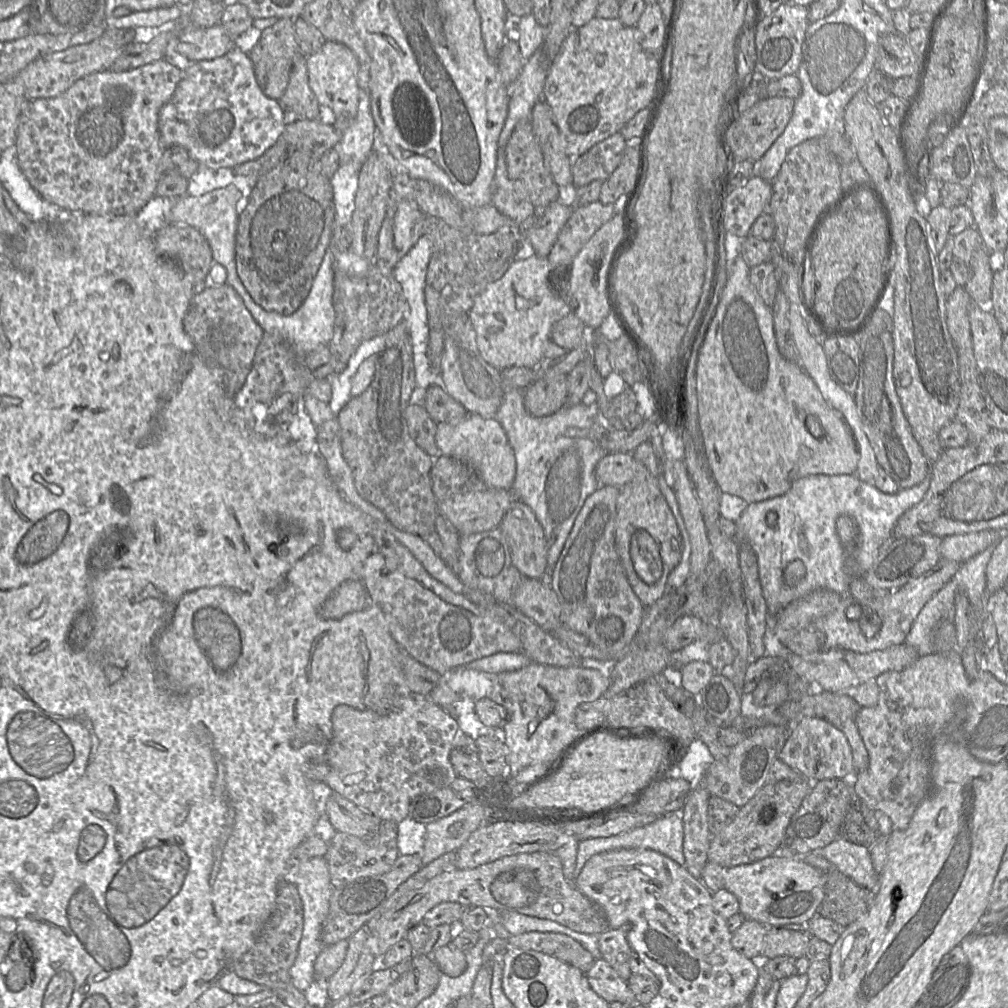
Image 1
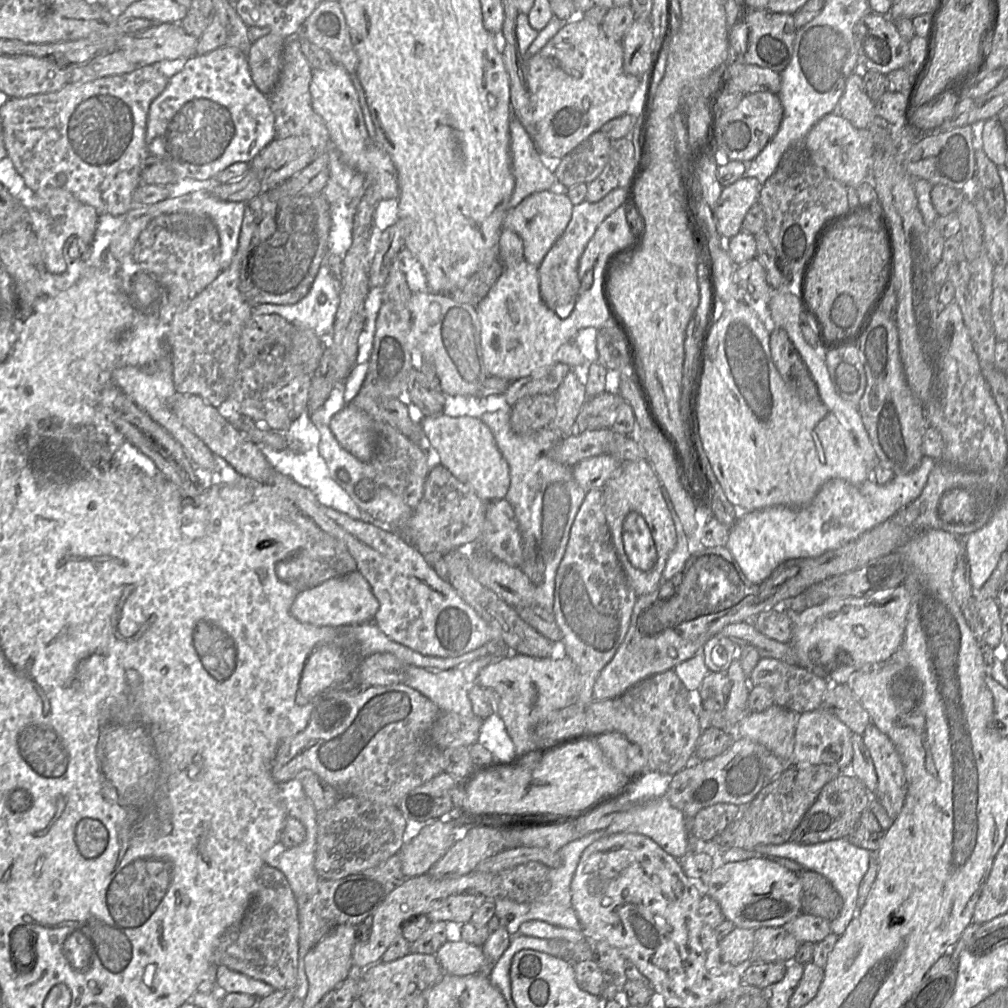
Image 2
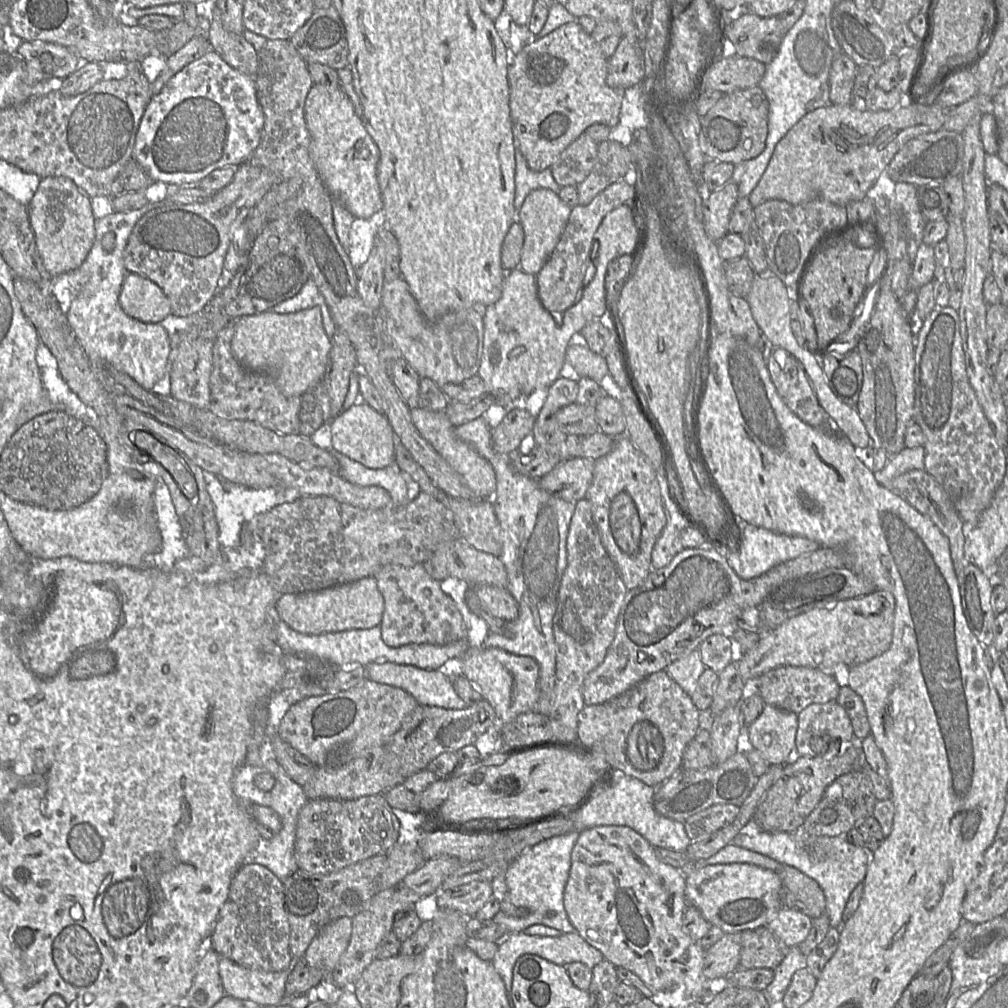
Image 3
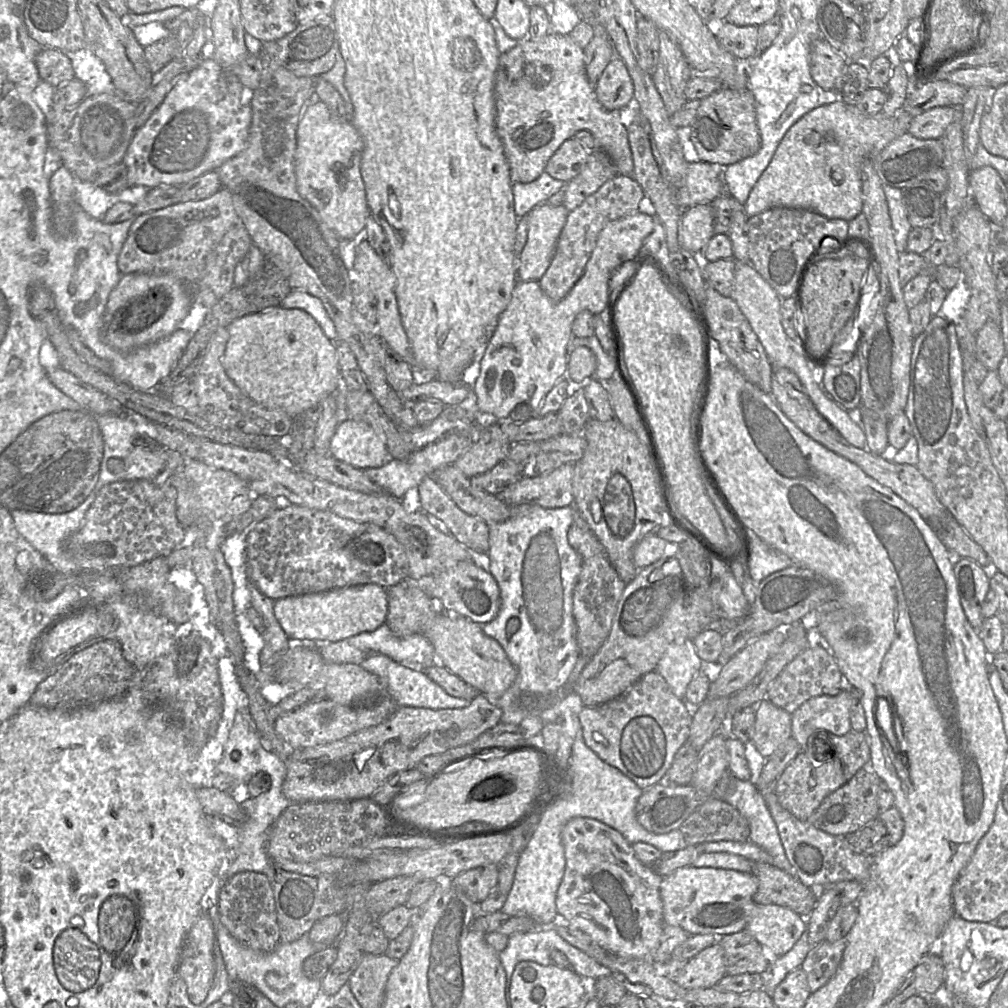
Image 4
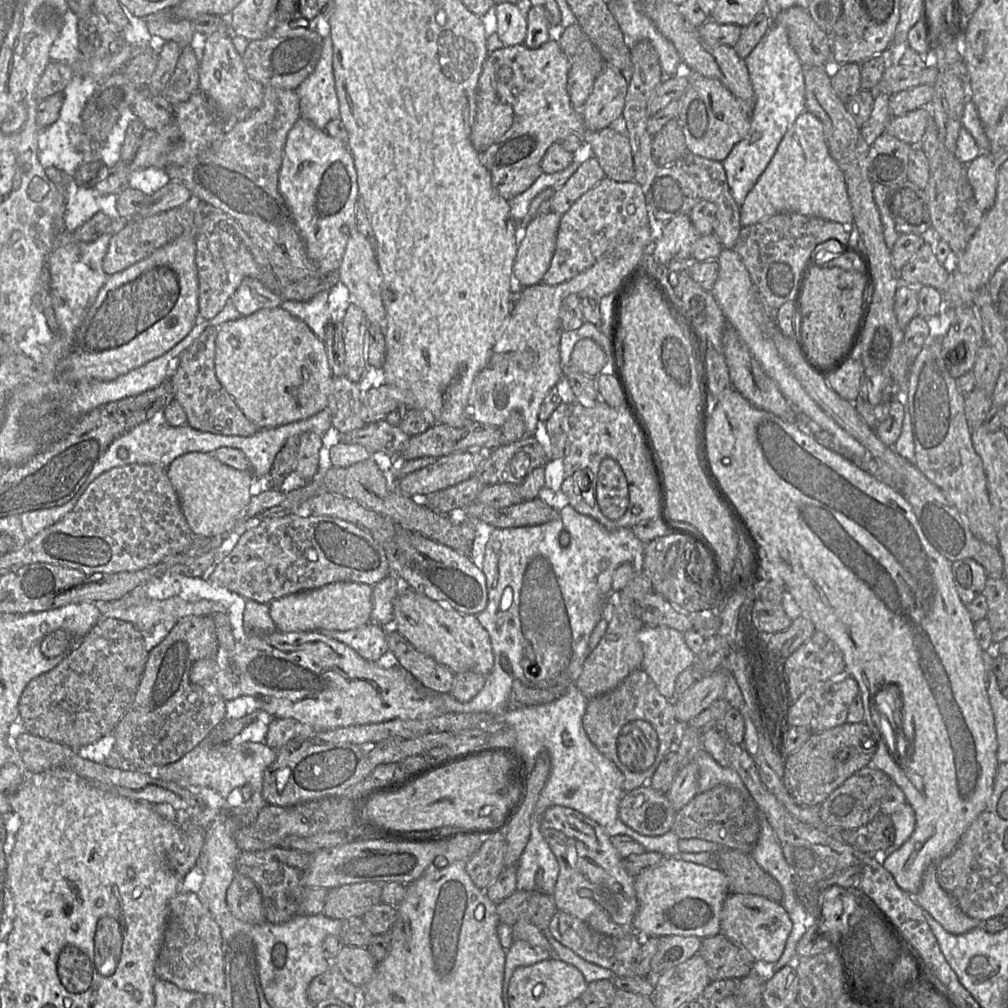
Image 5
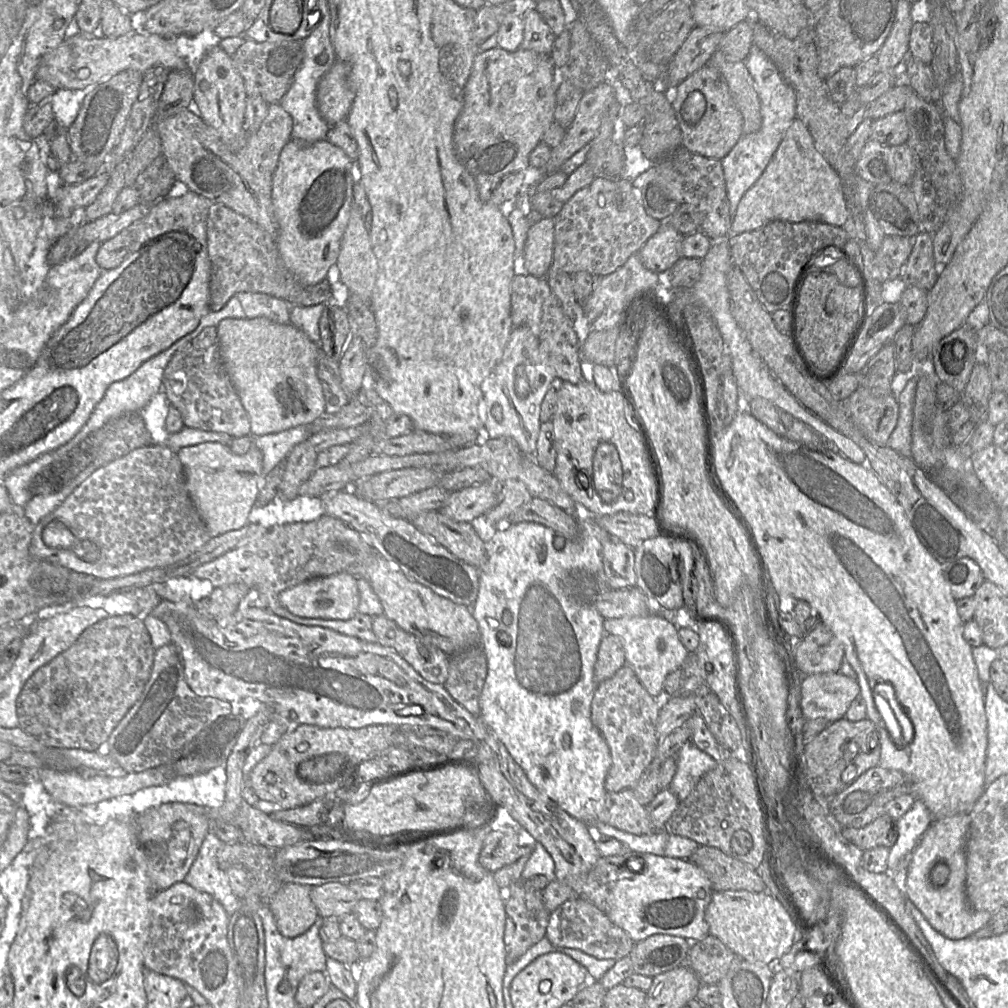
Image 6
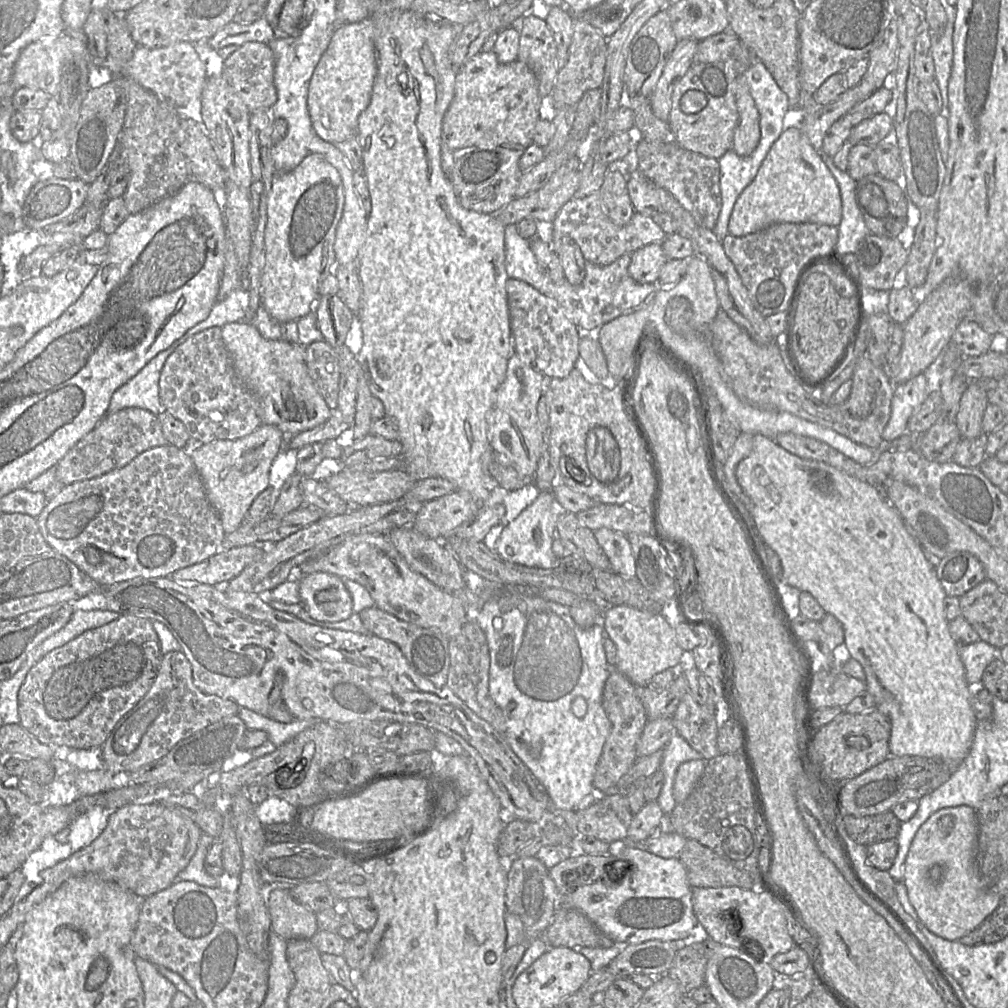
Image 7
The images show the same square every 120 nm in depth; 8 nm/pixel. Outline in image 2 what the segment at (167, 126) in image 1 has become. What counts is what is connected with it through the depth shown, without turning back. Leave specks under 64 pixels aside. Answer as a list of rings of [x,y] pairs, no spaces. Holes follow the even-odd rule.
[[[222,46],[204,55],[194,55],[188,58],[184,67],[176,75],[172,76],[164,91],[156,97],[149,108],[146,125],[146,145],[150,155],[157,156],[166,161],[176,175],[176,180],[185,178],[195,180],[207,180],[215,177],[228,166],[237,163],[250,163],[251,160],[275,138],[275,117],[270,108],[268,98],[255,86],[248,65],[247,54],[235,47]]]

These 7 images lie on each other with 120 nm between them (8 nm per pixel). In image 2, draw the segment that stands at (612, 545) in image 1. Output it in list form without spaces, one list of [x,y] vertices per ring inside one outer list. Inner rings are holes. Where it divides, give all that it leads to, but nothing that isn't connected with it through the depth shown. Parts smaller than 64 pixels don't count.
[[[603,489],[587,492],[555,576],[553,612],[562,639],[554,643],[559,652],[562,650],[561,655],[569,657],[577,668],[580,681],[574,704],[582,707],[594,701],[594,683],[623,642],[637,600],[614,547],[604,513],[604,501]]]

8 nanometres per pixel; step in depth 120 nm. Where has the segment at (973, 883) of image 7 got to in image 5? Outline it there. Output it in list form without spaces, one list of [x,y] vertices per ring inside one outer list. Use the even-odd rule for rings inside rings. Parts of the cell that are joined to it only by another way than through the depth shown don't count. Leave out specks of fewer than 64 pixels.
[[[930,864],[922,877],[920,890],[913,896],[915,902],[949,933],[964,934],[982,922],[964,914],[952,897],[937,881],[937,864]]]

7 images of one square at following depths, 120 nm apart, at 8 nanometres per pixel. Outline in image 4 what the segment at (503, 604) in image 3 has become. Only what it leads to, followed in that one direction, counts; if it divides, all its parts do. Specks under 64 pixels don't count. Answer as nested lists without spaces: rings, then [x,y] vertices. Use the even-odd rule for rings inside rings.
[[[459,561],[451,567],[435,570],[432,574],[419,578],[417,584],[443,612],[461,615],[479,625],[492,621],[500,609],[500,590],[495,578],[473,561]]]

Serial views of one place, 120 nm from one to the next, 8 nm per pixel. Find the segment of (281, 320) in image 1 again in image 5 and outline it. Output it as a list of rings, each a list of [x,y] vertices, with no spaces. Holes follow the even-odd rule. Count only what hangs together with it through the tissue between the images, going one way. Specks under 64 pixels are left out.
[[[323,290],[306,302],[283,300],[280,307],[306,323],[324,341],[326,326],[331,321],[327,299],[328,291]]]

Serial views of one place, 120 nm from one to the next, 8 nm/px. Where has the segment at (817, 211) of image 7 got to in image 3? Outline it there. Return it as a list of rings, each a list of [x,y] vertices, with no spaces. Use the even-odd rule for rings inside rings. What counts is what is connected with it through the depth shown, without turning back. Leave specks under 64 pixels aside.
[[[905,101],[894,109],[876,112],[866,110],[861,105],[836,104],[809,112],[776,145],[764,174],[748,196],[750,204],[756,207],[767,200],[783,200],[797,205],[816,197],[839,205],[862,200],[908,141],[942,129],[949,109],[938,104],[928,106]]]

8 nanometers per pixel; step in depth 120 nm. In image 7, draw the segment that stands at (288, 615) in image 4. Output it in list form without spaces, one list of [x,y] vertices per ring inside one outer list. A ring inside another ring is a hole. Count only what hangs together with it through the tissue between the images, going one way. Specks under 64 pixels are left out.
[[[327,572],[301,576],[300,603],[315,620],[339,622],[353,614],[353,604],[342,578]]]

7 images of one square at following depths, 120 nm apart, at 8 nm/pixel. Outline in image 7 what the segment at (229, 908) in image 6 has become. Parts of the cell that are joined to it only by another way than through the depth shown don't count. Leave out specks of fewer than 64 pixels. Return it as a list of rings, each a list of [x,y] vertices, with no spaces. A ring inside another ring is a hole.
[[[202,834],[197,850],[190,862],[184,870],[182,870],[177,877],[180,881],[192,881],[205,887],[222,888],[226,890],[235,890],[238,887],[238,882],[229,884],[229,876],[224,872],[220,877],[213,877],[209,875],[204,867],[204,860],[208,850],[214,841],[219,837],[213,837],[209,834]]]

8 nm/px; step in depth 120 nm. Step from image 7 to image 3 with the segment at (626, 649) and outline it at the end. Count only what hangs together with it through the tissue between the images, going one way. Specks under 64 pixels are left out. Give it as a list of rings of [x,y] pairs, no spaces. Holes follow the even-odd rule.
[[[699,649],[671,663],[665,671],[689,695],[697,686],[698,679],[705,670]]]

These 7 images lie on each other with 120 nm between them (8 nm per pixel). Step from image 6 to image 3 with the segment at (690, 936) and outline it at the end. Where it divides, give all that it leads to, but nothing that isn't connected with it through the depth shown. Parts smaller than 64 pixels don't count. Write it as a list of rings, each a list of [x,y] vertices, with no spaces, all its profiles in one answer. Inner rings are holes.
[[[748,863],[700,865],[684,874],[686,879],[685,899],[688,906],[696,907],[702,916],[719,927],[725,934],[735,934],[748,929],[767,926],[783,907],[780,900],[781,880],[770,869]]]

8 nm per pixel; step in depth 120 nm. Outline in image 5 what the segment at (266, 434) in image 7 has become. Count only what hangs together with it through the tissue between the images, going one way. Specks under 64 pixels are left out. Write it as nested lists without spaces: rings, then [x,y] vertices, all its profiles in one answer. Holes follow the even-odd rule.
[[[190,452],[176,458],[167,468],[167,476],[177,493],[182,513],[196,536],[216,536],[231,531],[244,513],[252,496],[261,492],[254,488],[255,475],[221,463],[211,453]]]

